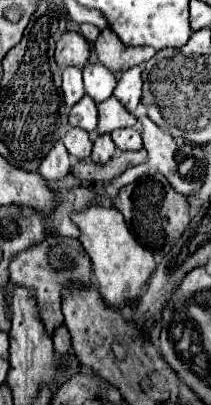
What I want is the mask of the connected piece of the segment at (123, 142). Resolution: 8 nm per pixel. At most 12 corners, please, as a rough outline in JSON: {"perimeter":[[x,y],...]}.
{"perimeter":[[120,128],[112,140],[120,150],[140,150],[138,128]]}

